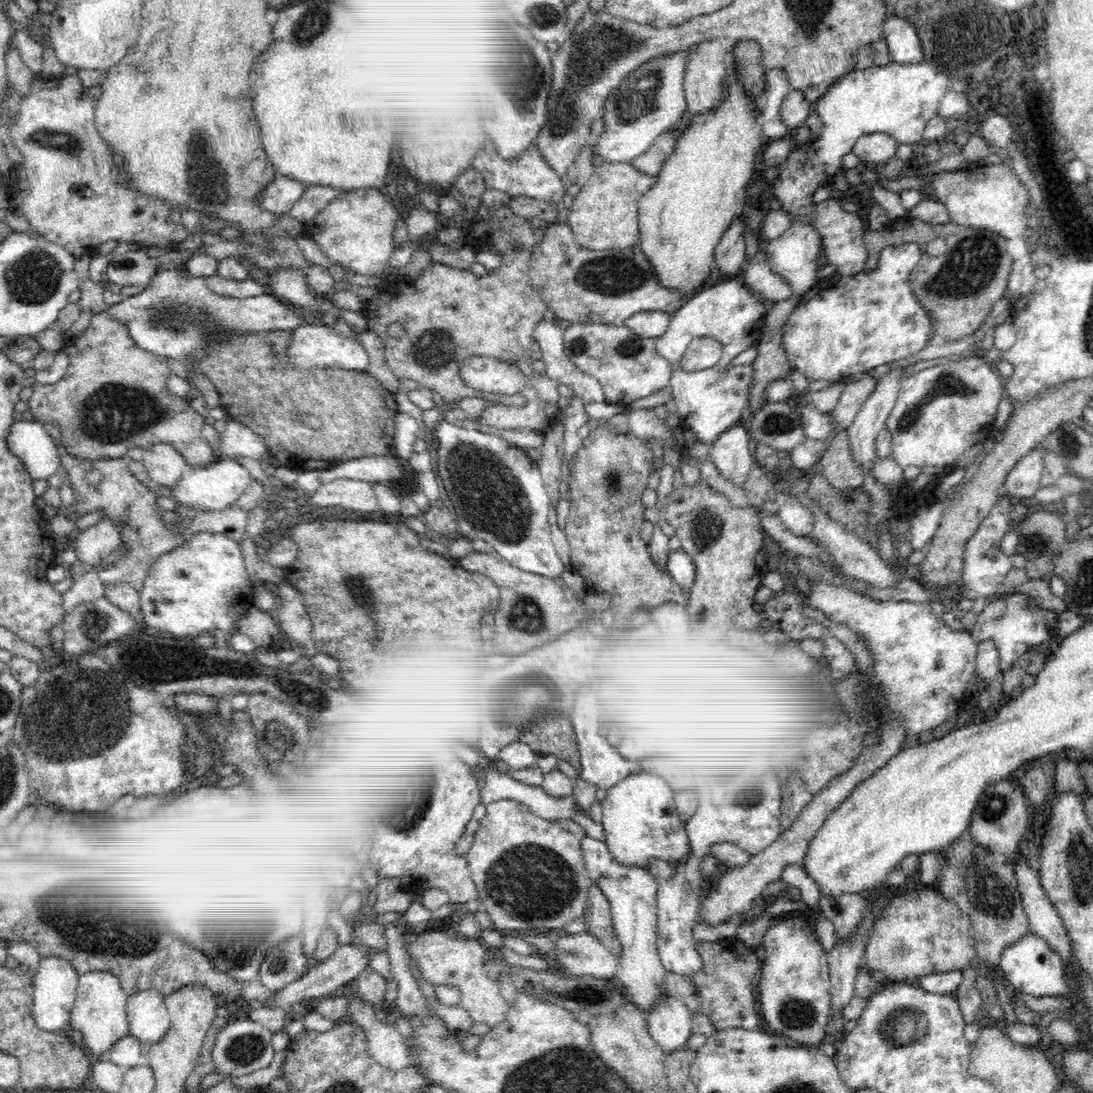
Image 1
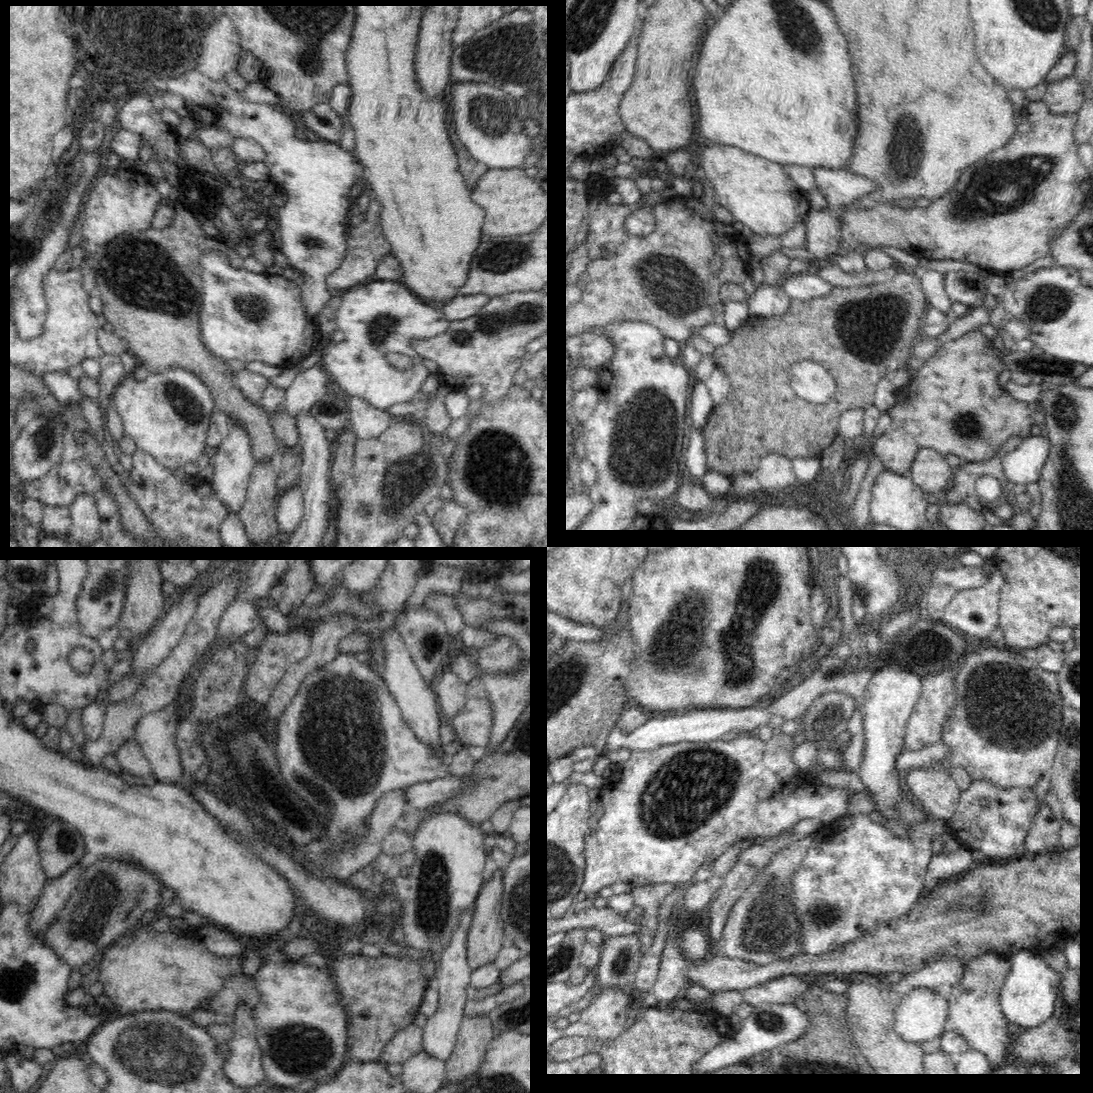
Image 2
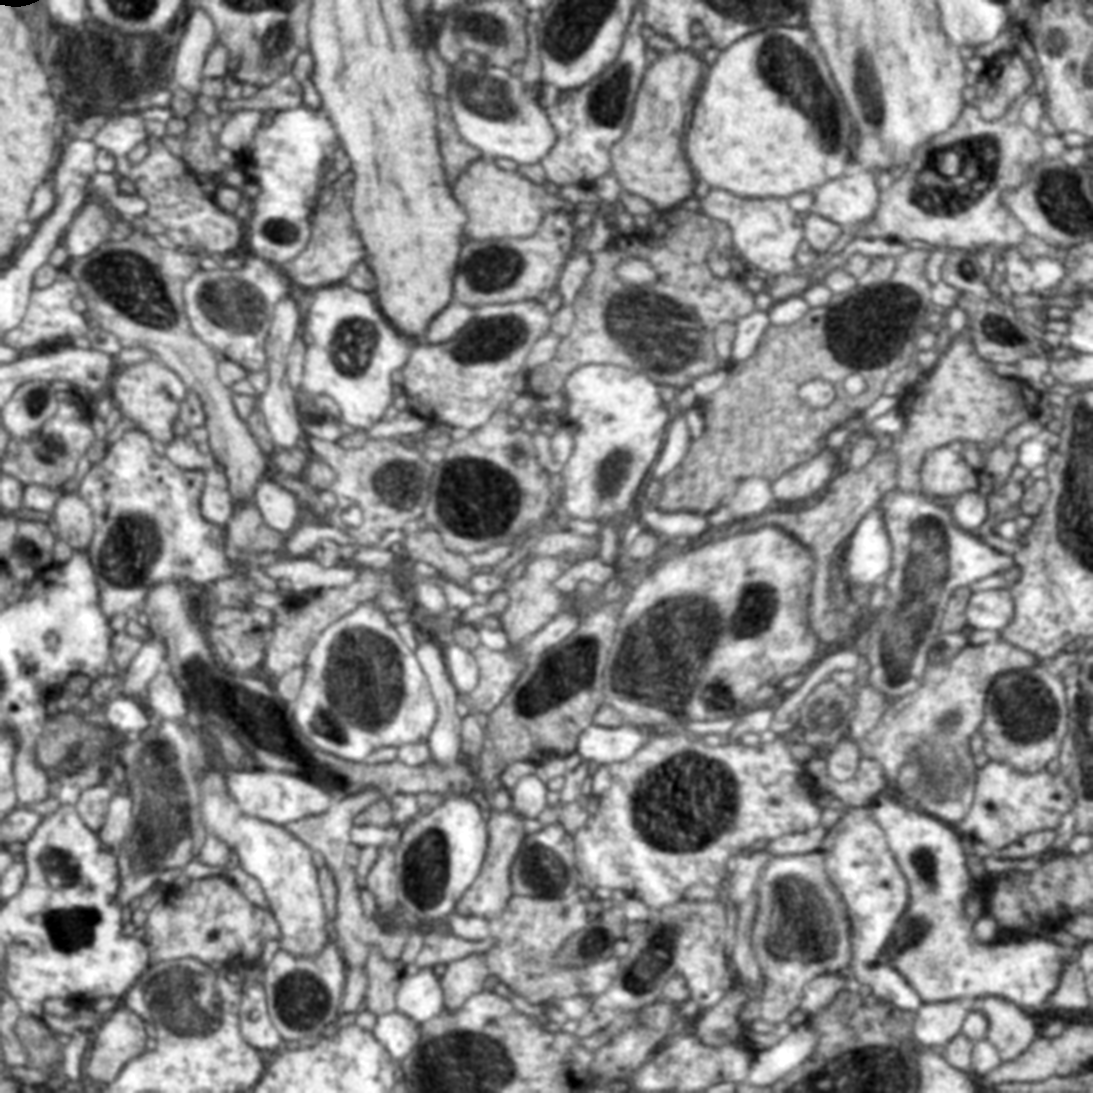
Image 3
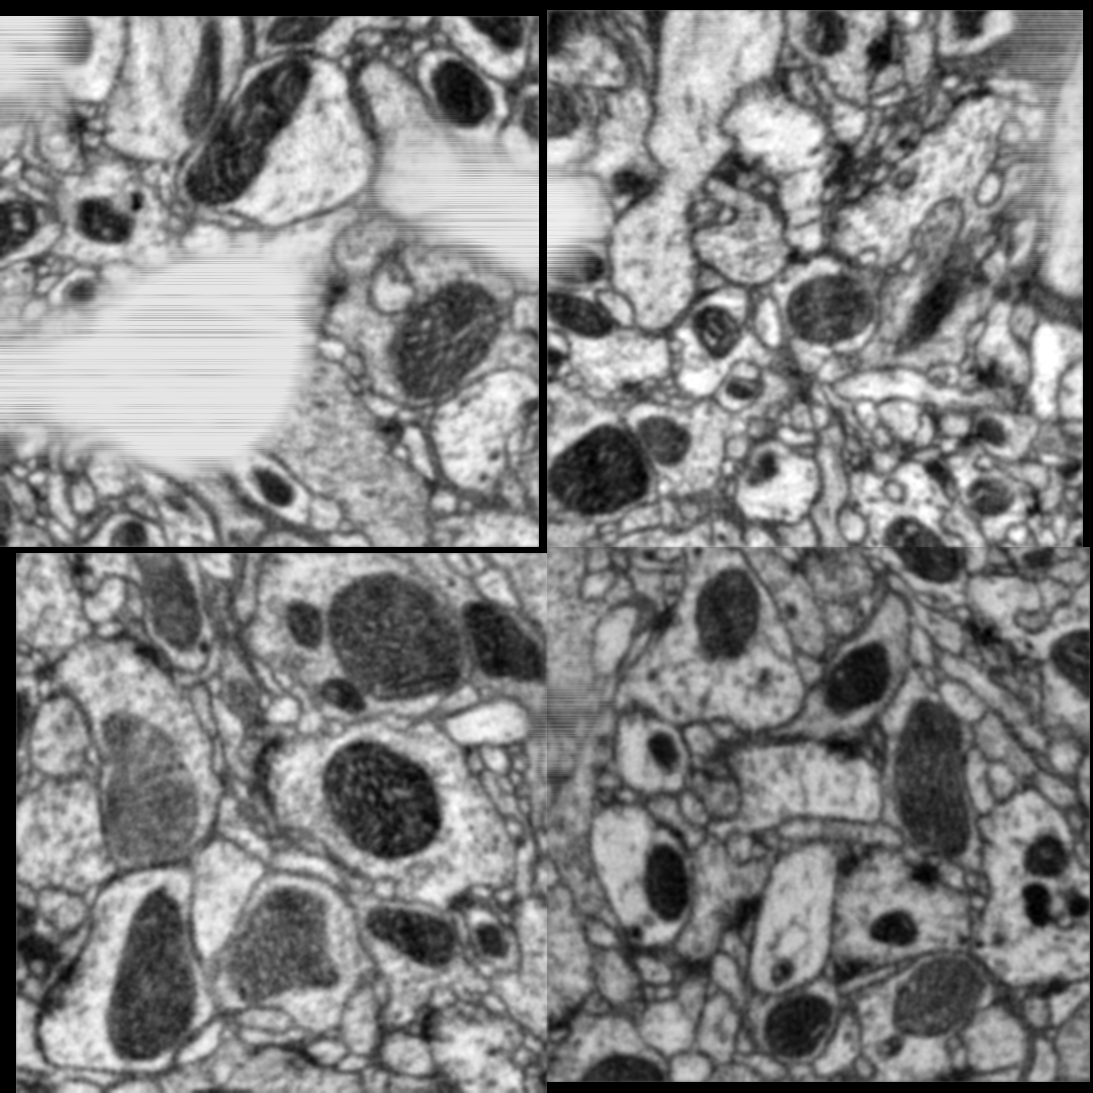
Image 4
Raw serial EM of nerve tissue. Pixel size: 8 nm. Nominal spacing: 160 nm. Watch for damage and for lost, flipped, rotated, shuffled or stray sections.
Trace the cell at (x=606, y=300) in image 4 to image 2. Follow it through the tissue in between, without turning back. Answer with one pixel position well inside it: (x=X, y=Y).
(x=462, y=307)

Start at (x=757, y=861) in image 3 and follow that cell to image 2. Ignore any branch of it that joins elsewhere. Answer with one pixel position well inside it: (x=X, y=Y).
(x=698, y=894)

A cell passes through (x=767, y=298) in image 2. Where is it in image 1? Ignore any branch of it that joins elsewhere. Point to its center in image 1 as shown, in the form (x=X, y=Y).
(x=318, y=346)

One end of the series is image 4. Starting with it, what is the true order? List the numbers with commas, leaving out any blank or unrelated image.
4, 3, 2, 1

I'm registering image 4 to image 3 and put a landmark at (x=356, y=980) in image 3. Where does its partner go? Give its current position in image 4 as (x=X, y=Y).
(x=733, y=1003)

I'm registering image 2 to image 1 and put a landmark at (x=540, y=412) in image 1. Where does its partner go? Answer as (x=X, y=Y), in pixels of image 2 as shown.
(x=581, y=350)

